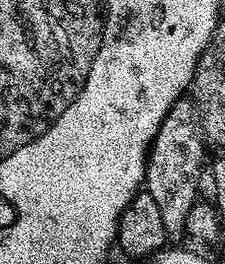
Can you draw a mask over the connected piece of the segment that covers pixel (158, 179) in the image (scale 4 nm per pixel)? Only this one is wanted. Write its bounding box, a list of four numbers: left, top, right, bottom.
[144,98,207,237]

